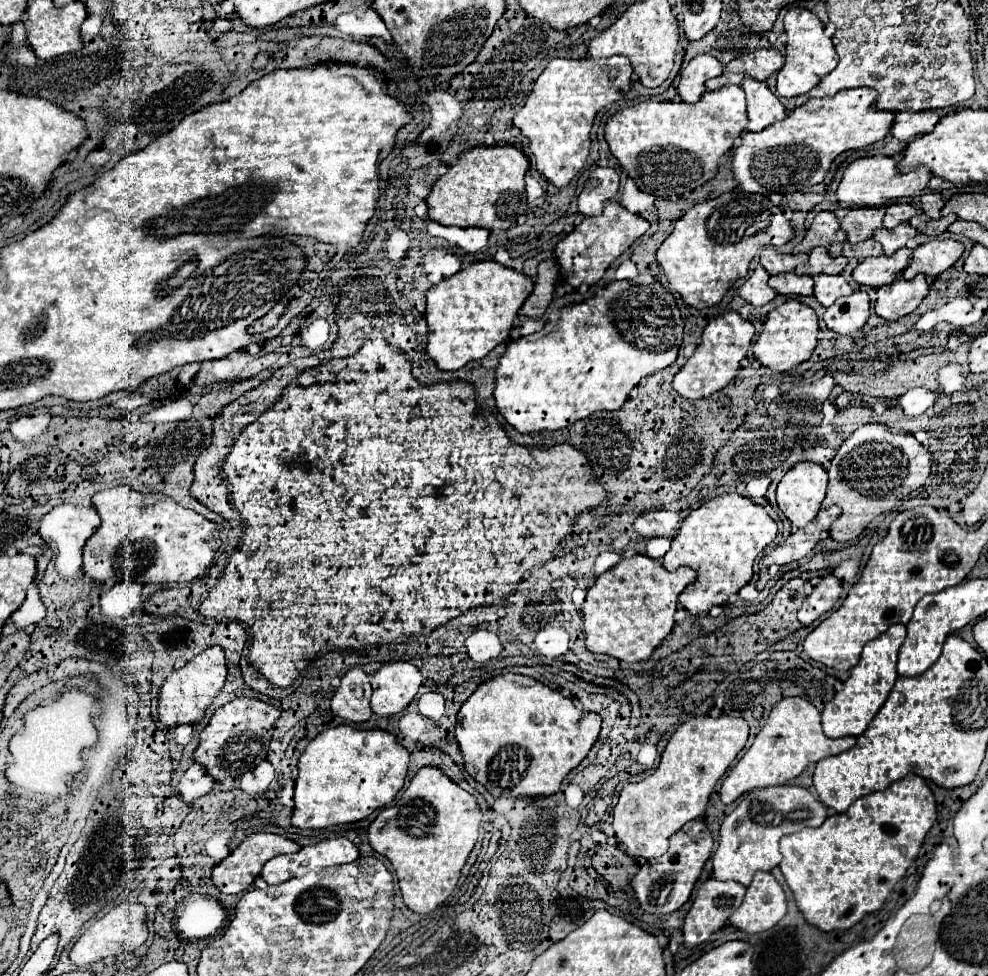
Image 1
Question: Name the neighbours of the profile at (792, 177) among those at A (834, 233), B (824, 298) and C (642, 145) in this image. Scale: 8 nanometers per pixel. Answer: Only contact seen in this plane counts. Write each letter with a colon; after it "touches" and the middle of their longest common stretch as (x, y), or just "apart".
A: apart
B: apart
C: touches (737, 139)

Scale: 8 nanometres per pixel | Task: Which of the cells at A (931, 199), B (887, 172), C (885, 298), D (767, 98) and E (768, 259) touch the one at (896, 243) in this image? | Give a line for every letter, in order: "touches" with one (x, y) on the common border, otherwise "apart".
A: apart
B: apart
C: apart
D: apart
E: apart

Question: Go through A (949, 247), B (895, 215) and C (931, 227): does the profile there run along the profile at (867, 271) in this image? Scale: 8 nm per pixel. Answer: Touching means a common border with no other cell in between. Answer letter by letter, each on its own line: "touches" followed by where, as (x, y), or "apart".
A: touches (908, 265)
B: apart
C: apart

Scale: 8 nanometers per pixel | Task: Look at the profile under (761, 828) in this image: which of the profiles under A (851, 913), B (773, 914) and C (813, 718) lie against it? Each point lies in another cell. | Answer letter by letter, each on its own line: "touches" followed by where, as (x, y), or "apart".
A: touches (795, 832)
B: touches (755, 873)
C: touches (766, 787)

